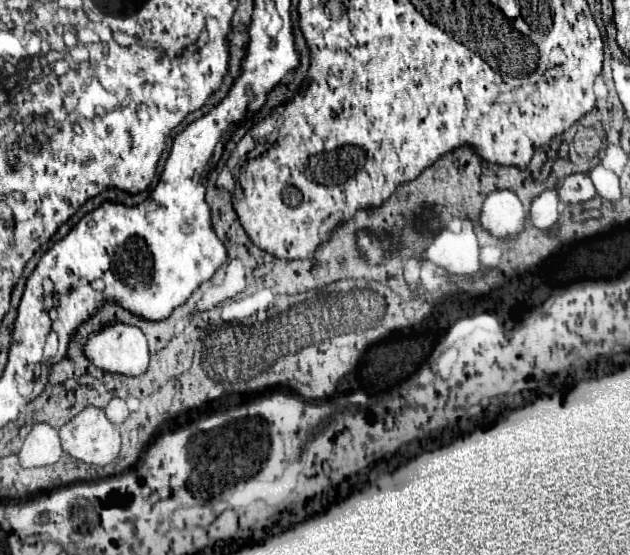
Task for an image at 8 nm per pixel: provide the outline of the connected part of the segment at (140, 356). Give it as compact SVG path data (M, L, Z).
M112 322L102 326L96 334L90 334L84 344L84 356L98 366L100 370L114 372L114 374L124 374L124 376L140 376L148 368L150 352L145 335L140 328L128 326L122 322Z

